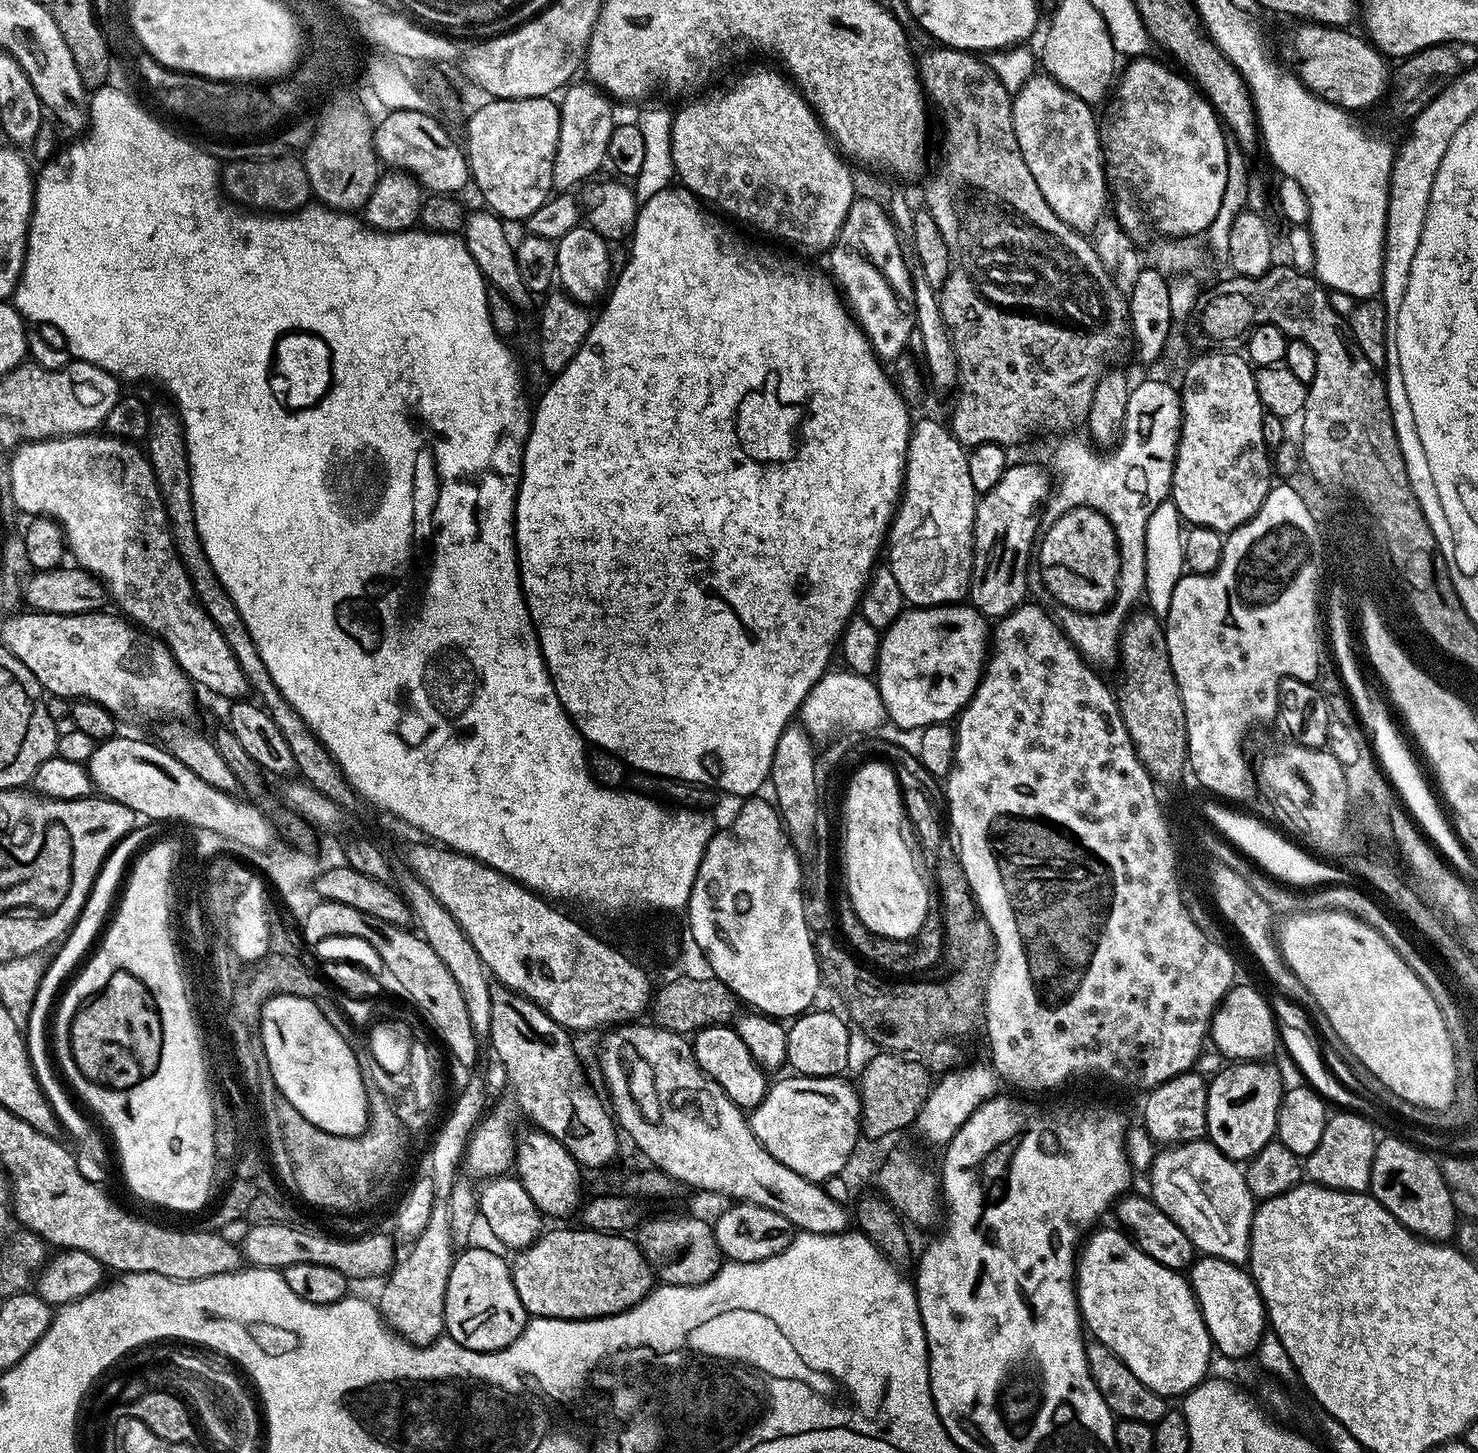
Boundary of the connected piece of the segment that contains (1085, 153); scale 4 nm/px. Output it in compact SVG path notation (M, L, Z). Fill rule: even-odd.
M1037 74L1020 87L1012 97L1012 117L1014 118L1014 138L1018 138L1018 146L1030 174L1034 174L1034 182L1038 182L1038 190L1042 190L1042 198L1050 205L1050 210L1066 222L1073 230L1081 234L1092 234L1096 225L1105 219L1104 207L1110 204L1108 174L1104 162L1102 132L1096 128L1096 116L1093 105L1082 98L1070 94L1047 74Z

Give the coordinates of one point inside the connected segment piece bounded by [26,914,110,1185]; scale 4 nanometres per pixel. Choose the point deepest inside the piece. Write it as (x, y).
(92, 1159)

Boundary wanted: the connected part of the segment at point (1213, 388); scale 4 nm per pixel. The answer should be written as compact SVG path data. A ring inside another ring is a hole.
M1208 352L1205 356L1198 357L1192 365L1189 363L1183 369L1183 371L1185 370L1184 388L1179 389L1179 394L1180 409L1184 417L1180 423L1180 445L1176 447L1176 465L1172 475L1172 491L1170 493L1170 503L1179 510L1181 521L1192 526L1206 526L1210 530L1218 530L1225 534L1234 531L1238 526L1242 526L1250 518L1254 518L1254 514L1258 514L1266 494L1274 486L1273 461L1270 459L1270 448L1263 441L1262 428L1265 411L1262 402L1258 398L1256 374L1253 365L1241 353L1240 356L1236 352Z

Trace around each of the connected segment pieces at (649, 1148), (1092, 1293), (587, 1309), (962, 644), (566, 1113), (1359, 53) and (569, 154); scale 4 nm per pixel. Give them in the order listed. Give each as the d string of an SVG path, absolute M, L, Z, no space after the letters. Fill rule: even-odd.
M628 1022L623 1026L617 1027L604 1040L604 1049L600 1052L600 1072L604 1075L604 1084L608 1087L608 1092L612 1095L612 1104L610 1100L610 1108L614 1113L615 1119L618 1121L619 1127L640 1147L642 1155L648 1159L647 1163L653 1168L660 1168L670 1178L677 1180L681 1186L688 1184L692 1188L701 1188L704 1192L721 1192L724 1196L733 1196L731 1199L736 1202L747 1202L749 1204L757 1204L758 1206L766 1206L770 1210L774 1210L778 1214L782 1214L782 1218L786 1218L792 1223L793 1229L800 1232L813 1232L814 1234L834 1234L835 1232L847 1232L850 1228L850 1212L847 1207L838 1202L834 1202L834 1198L830 1198L826 1194L826 1190L817 1181L802 1178L794 1170L790 1170L790 1166L782 1166L782 1162L778 1162L767 1152L762 1146L762 1142L758 1142L758 1138L752 1133L752 1126L749 1117L735 1104L730 1097L724 1093L722 1086L718 1086L718 1082L714 1082L705 1074L698 1066L698 1062L692 1053L692 1045L681 1033L669 1032L667 1028L658 1028L651 1023L640 1024L644 1022Z
M1097 1227L1091 1233L1090 1239L1092 1241L1083 1245L1082 1251L1078 1256L1078 1263L1076 1266L1076 1300L1080 1304L1080 1314L1083 1323L1086 1325L1087 1331L1093 1332L1095 1343L1104 1344L1110 1350L1114 1350L1114 1354L1118 1354L1118 1358L1122 1358L1122 1362L1126 1362L1126 1366L1130 1366L1130 1371L1134 1373L1134 1378L1138 1378L1138 1382L1142 1382L1146 1386L1150 1386L1150 1390L1154 1390L1158 1395L1165 1398L1183 1397L1190 1389L1198 1387L1199 1384L1204 1383L1206 1377L1209 1375L1208 1363L1214 1357L1214 1349L1212 1346L1212 1339L1206 1330L1206 1322L1200 1313L1200 1307L1196 1301L1196 1296L1192 1292L1191 1283L1187 1279L1184 1280L1179 1271L1175 1268L1167 1268L1158 1262L1154 1262L1154 1258L1150 1258L1143 1252L1136 1243L1134 1243L1119 1227L1103 1228Z
M575 1226L576 1228L556 1228L545 1231L535 1243L529 1248L519 1249L515 1253L516 1261L511 1261L511 1272L514 1288L518 1292L518 1296L522 1300L522 1306L532 1318L550 1318L551 1320L594 1320L598 1317L613 1316L616 1313L625 1312L640 1303L652 1291L656 1279L652 1274L652 1268L648 1264L648 1260L642 1254L639 1245L631 1238L619 1233L596 1232L583 1226Z
M964 602L954 604L941 604L939 608L917 608L909 607L907 610L900 613L899 618L886 629L883 629L880 638L880 653L876 659L876 671L874 679L876 688L882 694L882 702L884 710L889 721L893 720L900 728L916 728L923 730L930 727L932 724L943 724L952 722L960 715L963 708L967 708L968 703L972 700L972 696L976 692L976 687L979 686L980 680L984 677L986 661L990 651L990 624L982 613L976 608L969 606Z
M493 983L490 988L490 1044L496 1047L499 1067L507 1076L507 1087L516 1104L533 1120L535 1127L547 1136L554 1137L576 1159L577 1164L588 1168L604 1168L616 1156L620 1144L616 1141L618 1124L613 1113L596 1097L594 1089L584 1077L584 1068L576 1057L576 1048L569 1029L550 1018L534 1001L519 996L503 984Z
M1304 22L1299 27L1292 36L1292 60L1296 63L1294 71L1313 94L1353 114L1359 113L1359 108L1374 107L1383 96L1385 99L1390 88L1389 61L1363 35L1355 36L1348 28L1328 28L1325 24Z
M588 82L573 83L560 100L559 148L551 171L552 187L557 193L569 193L580 182L585 183L607 161L610 134L616 125L611 101L603 91Z

